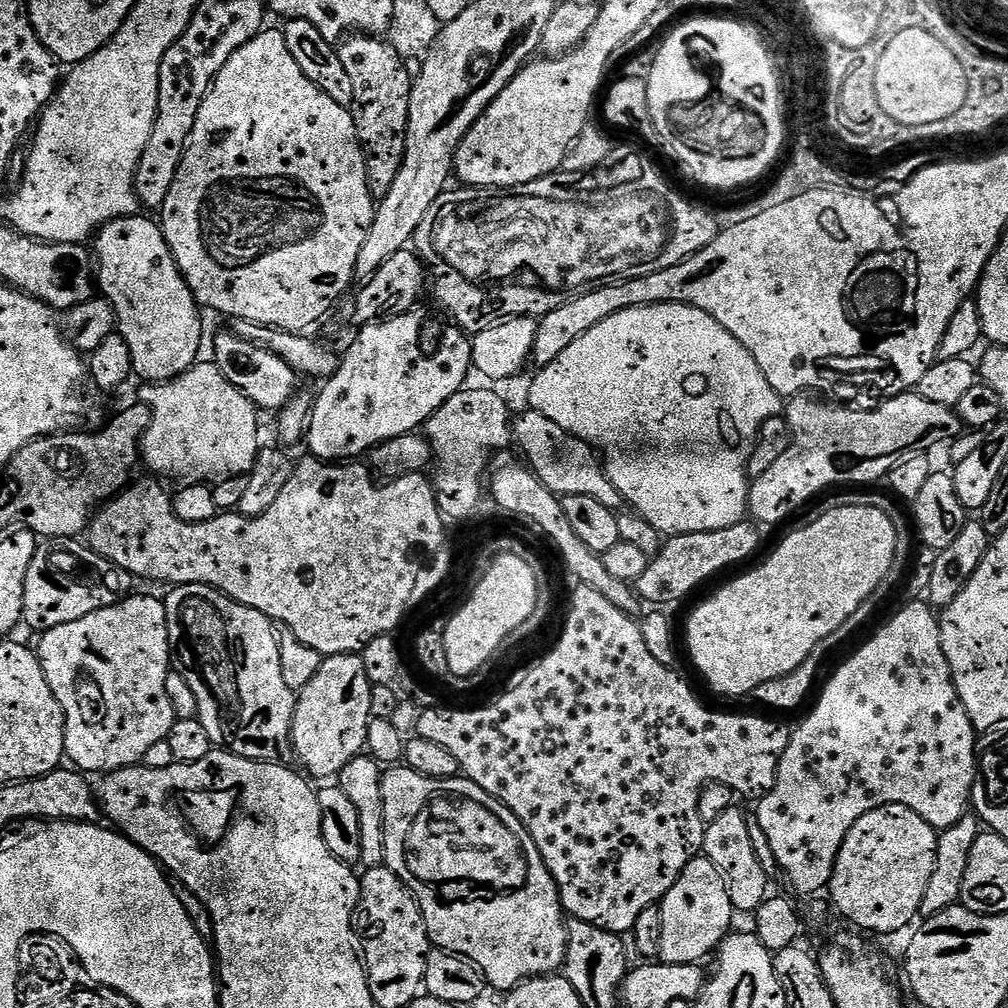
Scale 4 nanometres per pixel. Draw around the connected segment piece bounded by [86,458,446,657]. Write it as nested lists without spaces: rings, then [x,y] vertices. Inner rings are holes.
[[[307,459],[293,467],[290,482],[286,482],[274,506],[261,516],[218,514],[213,520],[197,524],[178,518],[172,496],[159,479],[137,479],[93,516],[86,529],[87,543],[92,551],[134,578],[165,580],[168,586],[208,584],[217,588],[290,629],[298,642],[306,642],[310,650],[318,650],[323,657],[359,653],[374,637],[395,633],[400,619],[405,619],[404,600],[412,592],[412,580],[416,580],[416,556],[412,552],[416,552],[416,544],[440,544],[446,520],[427,475],[380,483],[360,462]]]

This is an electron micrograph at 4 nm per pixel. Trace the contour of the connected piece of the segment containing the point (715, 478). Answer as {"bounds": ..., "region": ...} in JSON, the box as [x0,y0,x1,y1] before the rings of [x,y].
{"bounds":[527,303,782,538],"region":[[[666,303],[649,304],[611,315],[605,322],[600,322],[592,330],[578,338],[563,354],[558,354],[554,362],[535,373],[532,385],[528,388],[527,407],[538,414],[546,414],[550,422],[558,422],[567,433],[574,434],[579,440],[586,441],[600,453],[602,463],[610,482],[621,494],[621,499],[633,508],[644,520],[649,521],[665,537],[671,538],[695,532],[713,532],[726,530],[730,526],[741,523],[749,515],[748,474],[749,459],[752,457],[756,442],[765,424],[772,416],[781,415],[782,397],[766,382],[757,360],[748,353],[746,346],[740,342],[724,326],[715,322],[710,314],[690,307],[688,304]]]}

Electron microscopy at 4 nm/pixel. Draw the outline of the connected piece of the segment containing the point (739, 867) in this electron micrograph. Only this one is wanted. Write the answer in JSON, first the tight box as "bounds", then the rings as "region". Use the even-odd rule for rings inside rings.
{"bounds":[702,806,770,914],"region":[[[734,806],[725,810],[720,817],[714,818],[714,822],[705,827],[702,854],[710,862],[714,862],[714,866],[722,874],[733,909],[737,913],[754,914],[770,895],[770,877],[766,874],[762,862],[758,862],[758,854],[754,854],[753,840],[750,838],[749,827],[746,826],[747,816],[745,809]]]}

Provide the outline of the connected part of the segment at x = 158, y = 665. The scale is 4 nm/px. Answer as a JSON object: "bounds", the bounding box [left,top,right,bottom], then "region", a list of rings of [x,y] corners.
{"bounds":[39,595,177,774],"region":[[[129,595],[123,602],[117,602],[109,608],[99,608],[94,614],[86,614],[86,618],[78,618],[78,622],[66,622],[66,626],[54,626],[54,630],[45,632],[39,637],[40,665],[46,674],[46,682],[50,682],[50,690],[54,690],[54,698],[58,698],[64,711],[64,755],[69,761],[72,759],[71,763],[85,774],[93,774],[92,772],[107,774],[117,772],[119,768],[131,768],[139,765],[143,761],[146,750],[150,750],[150,746],[154,746],[154,742],[168,739],[170,730],[177,720],[174,706],[170,702],[170,694],[166,694],[166,678],[170,671],[170,653],[168,651],[168,615],[164,609],[164,600],[160,598],[155,600],[152,596],[136,595]]]}

